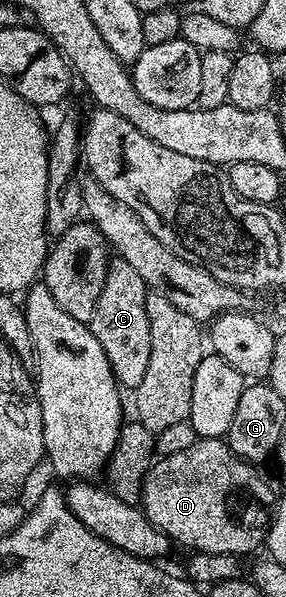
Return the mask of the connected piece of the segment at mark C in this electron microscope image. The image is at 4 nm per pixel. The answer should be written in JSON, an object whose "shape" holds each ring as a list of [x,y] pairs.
{"shape":[[[110,260],[103,291],[99,291],[99,303],[95,303],[95,315],[91,315],[87,323],[95,339],[99,339],[99,347],[107,353],[107,363],[111,363],[118,385],[125,391],[136,391],[139,383],[143,383],[147,362],[151,360],[151,323],[147,323],[146,292],[142,277],[131,263]]]}

